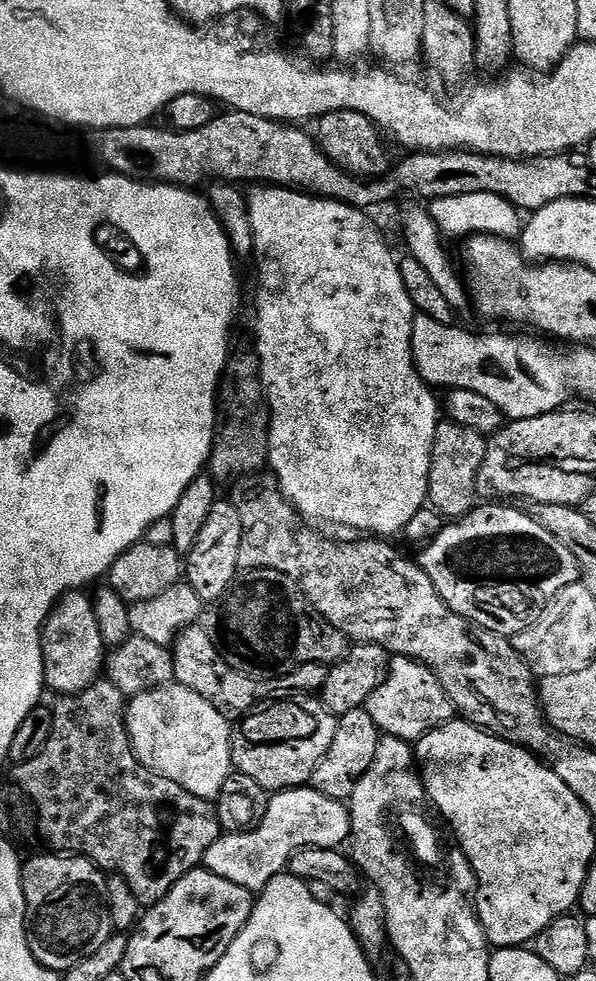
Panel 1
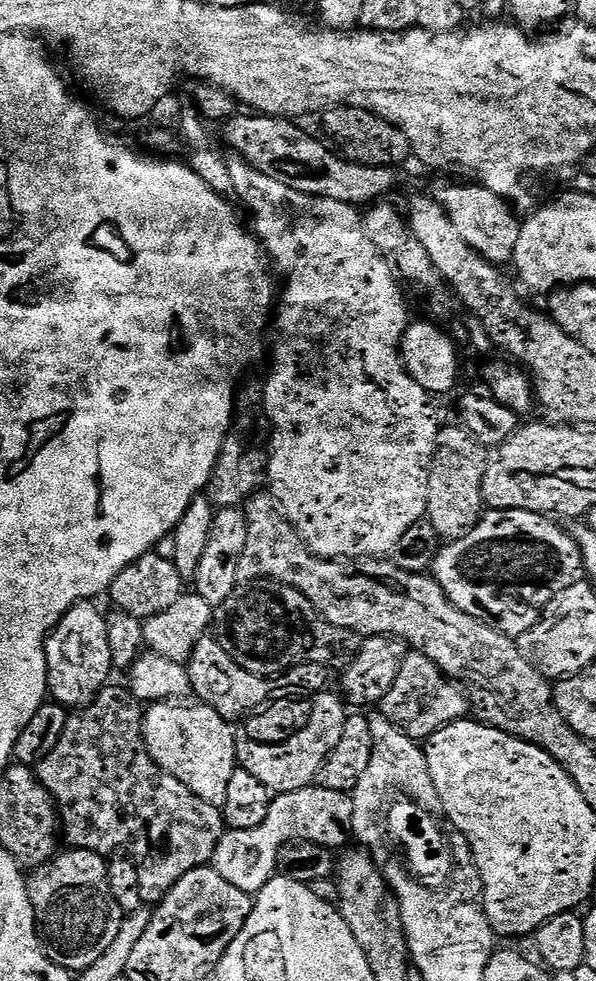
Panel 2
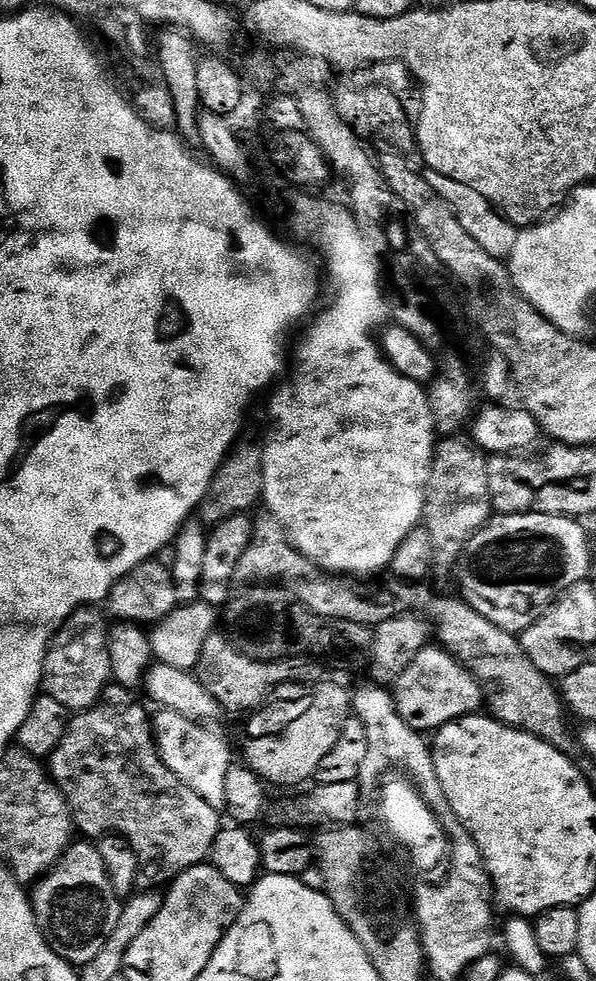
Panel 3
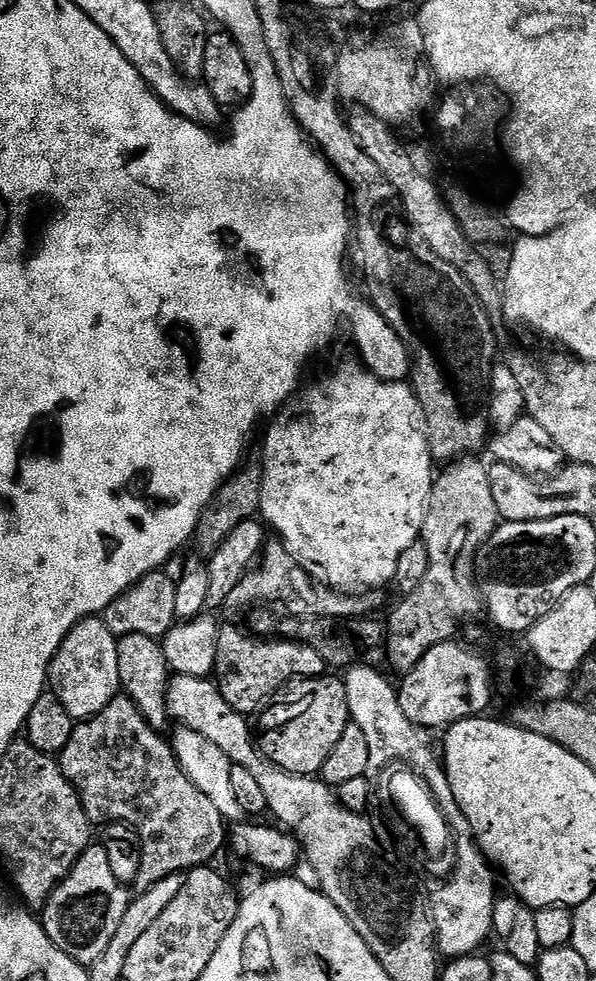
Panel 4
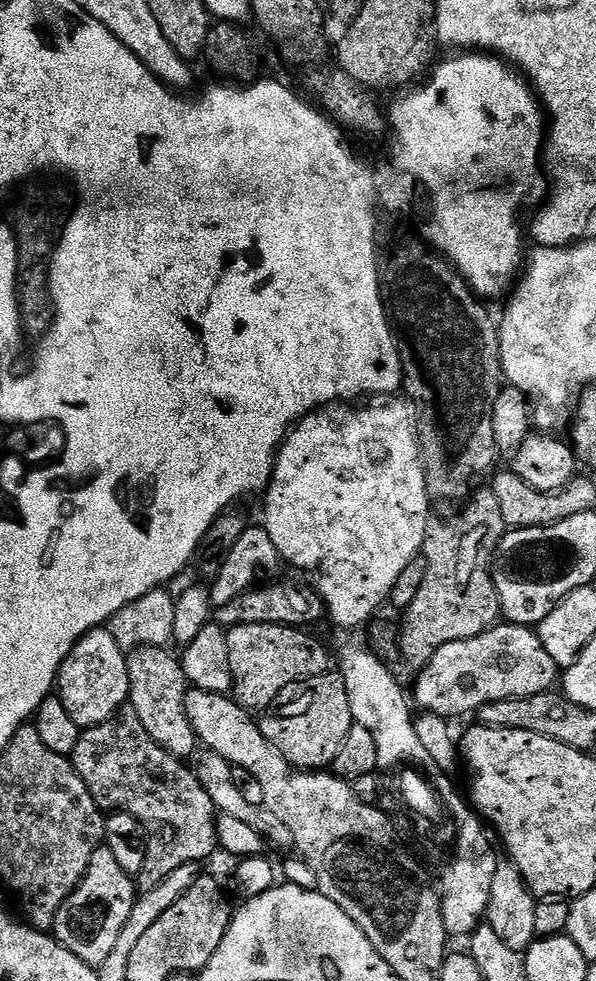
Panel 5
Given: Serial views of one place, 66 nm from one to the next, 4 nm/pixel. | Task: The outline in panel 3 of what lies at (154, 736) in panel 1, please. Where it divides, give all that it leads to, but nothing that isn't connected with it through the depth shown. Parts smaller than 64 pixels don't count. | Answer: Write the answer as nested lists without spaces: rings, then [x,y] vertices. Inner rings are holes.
[[[167,710],[157,711],[154,716],[154,731],[156,734],[156,749],[160,751],[160,757],[165,766],[177,776],[194,794],[198,794],[210,806],[218,810],[226,809],[226,774],[231,770],[234,763],[232,752],[228,749],[228,744],[216,732],[211,732],[211,727],[200,724],[197,720],[186,718],[177,712]]]

